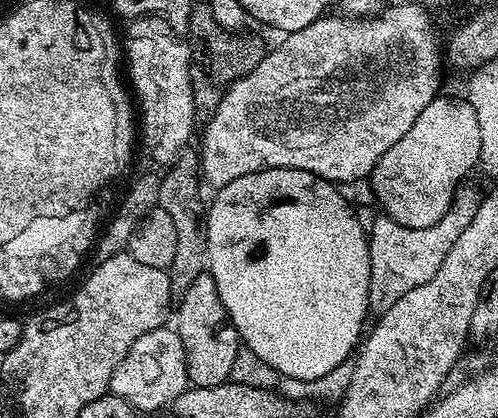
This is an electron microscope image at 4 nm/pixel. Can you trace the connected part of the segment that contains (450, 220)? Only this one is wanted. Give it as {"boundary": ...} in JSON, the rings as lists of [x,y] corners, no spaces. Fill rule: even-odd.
{"boundary":[[[459,187],[454,193],[450,209],[434,226],[427,229],[409,229],[388,215],[378,214],[368,224],[368,243],[370,246],[370,308],[381,314],[392,307],[408,290],[425,284],[440,270],[440,266],[449,256],[456,238],[468,230],[476,218],[482,196],[474,188]]]}

